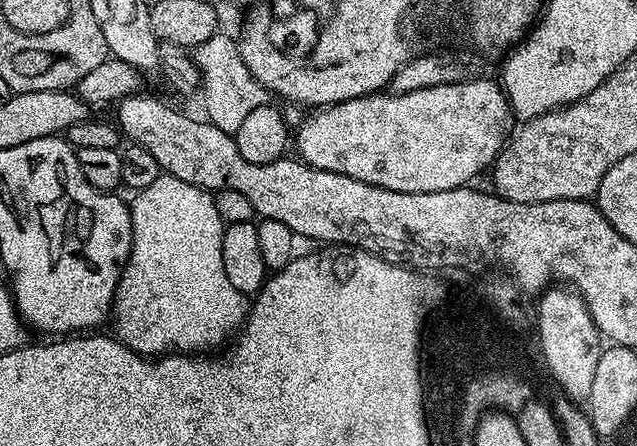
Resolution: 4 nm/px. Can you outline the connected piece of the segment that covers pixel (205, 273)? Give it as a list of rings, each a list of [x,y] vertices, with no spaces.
[[[165,174],[135,196],[138,197],[128,204],[132,222],[130,257],[114,291],[113,335],[121,344],[147,358],[205,353],[210,350],[206,348],[220,343],[230,331],[241,329],[248,315],[247,297],[224,275],[224,258],[220,258],[224,225],[214,197],[205,188],[197,188]]]

